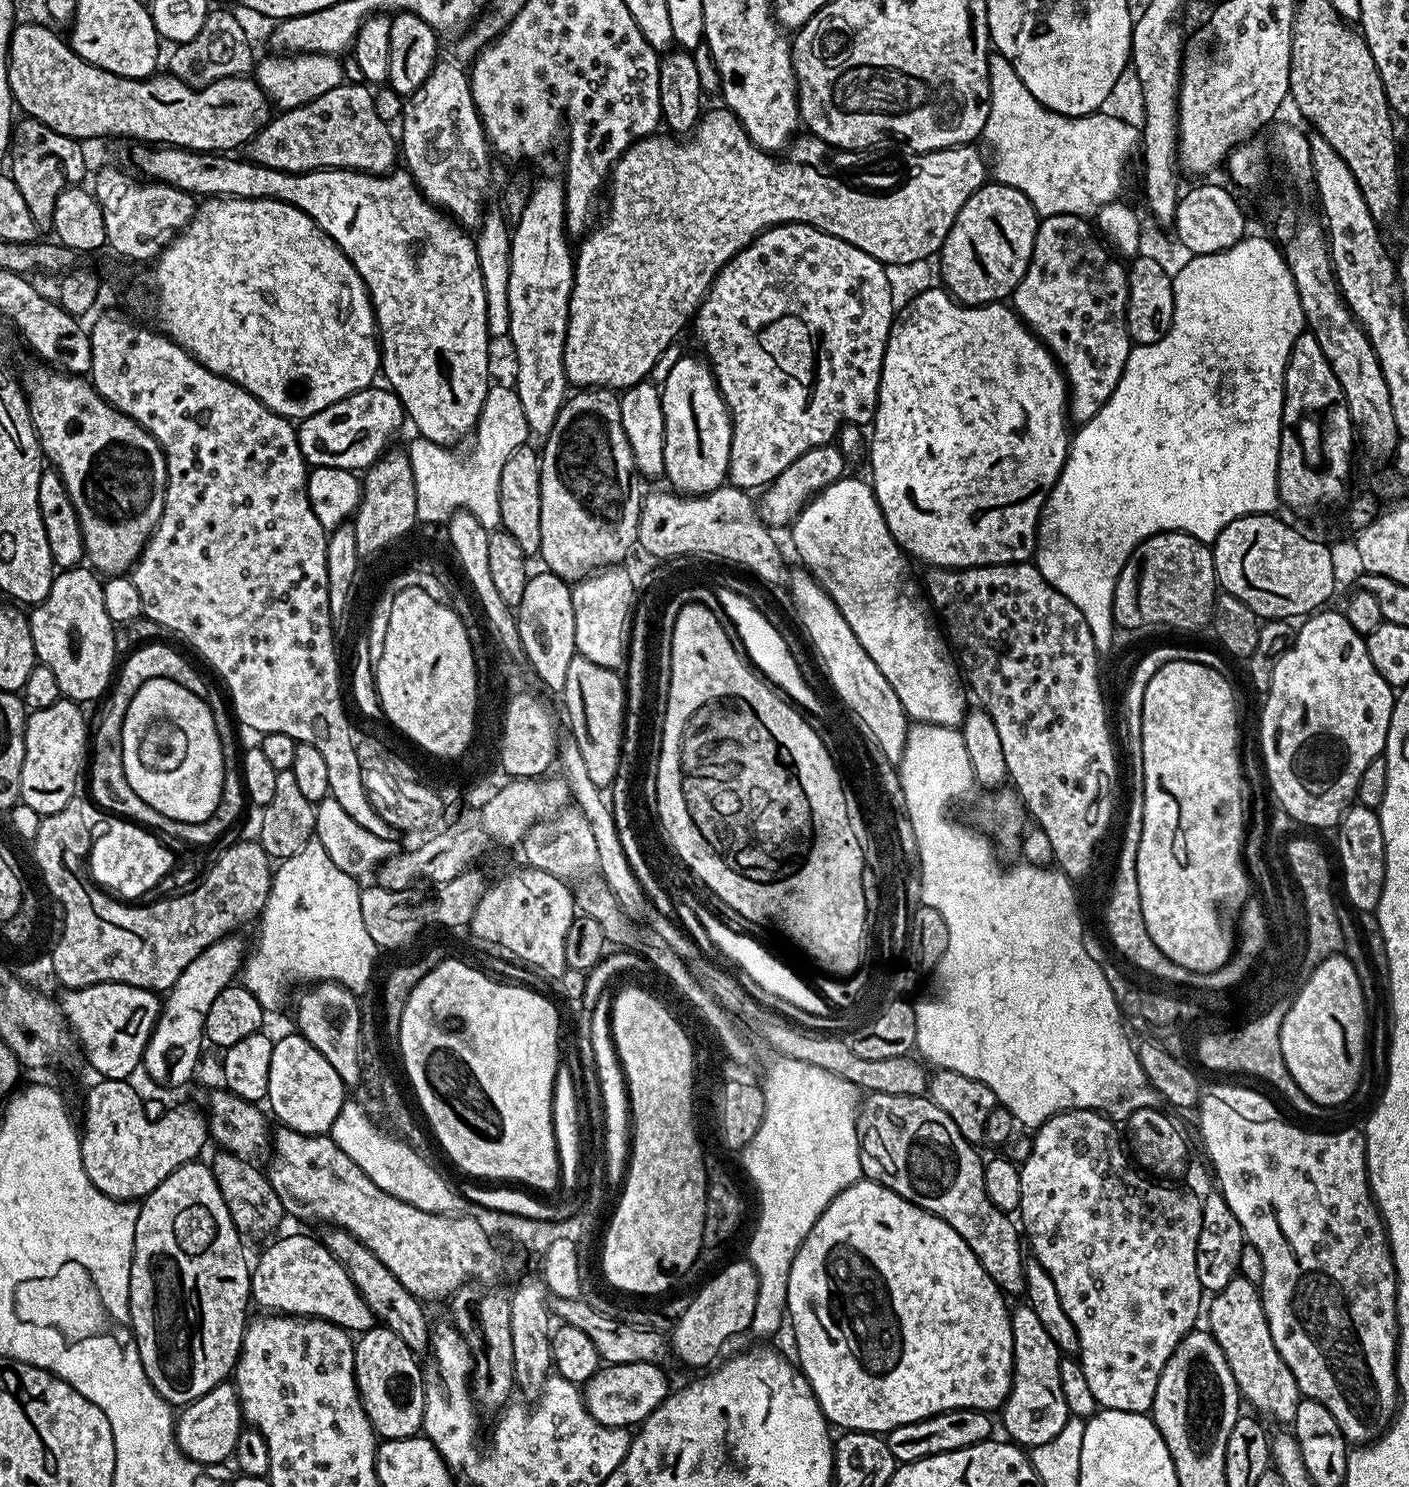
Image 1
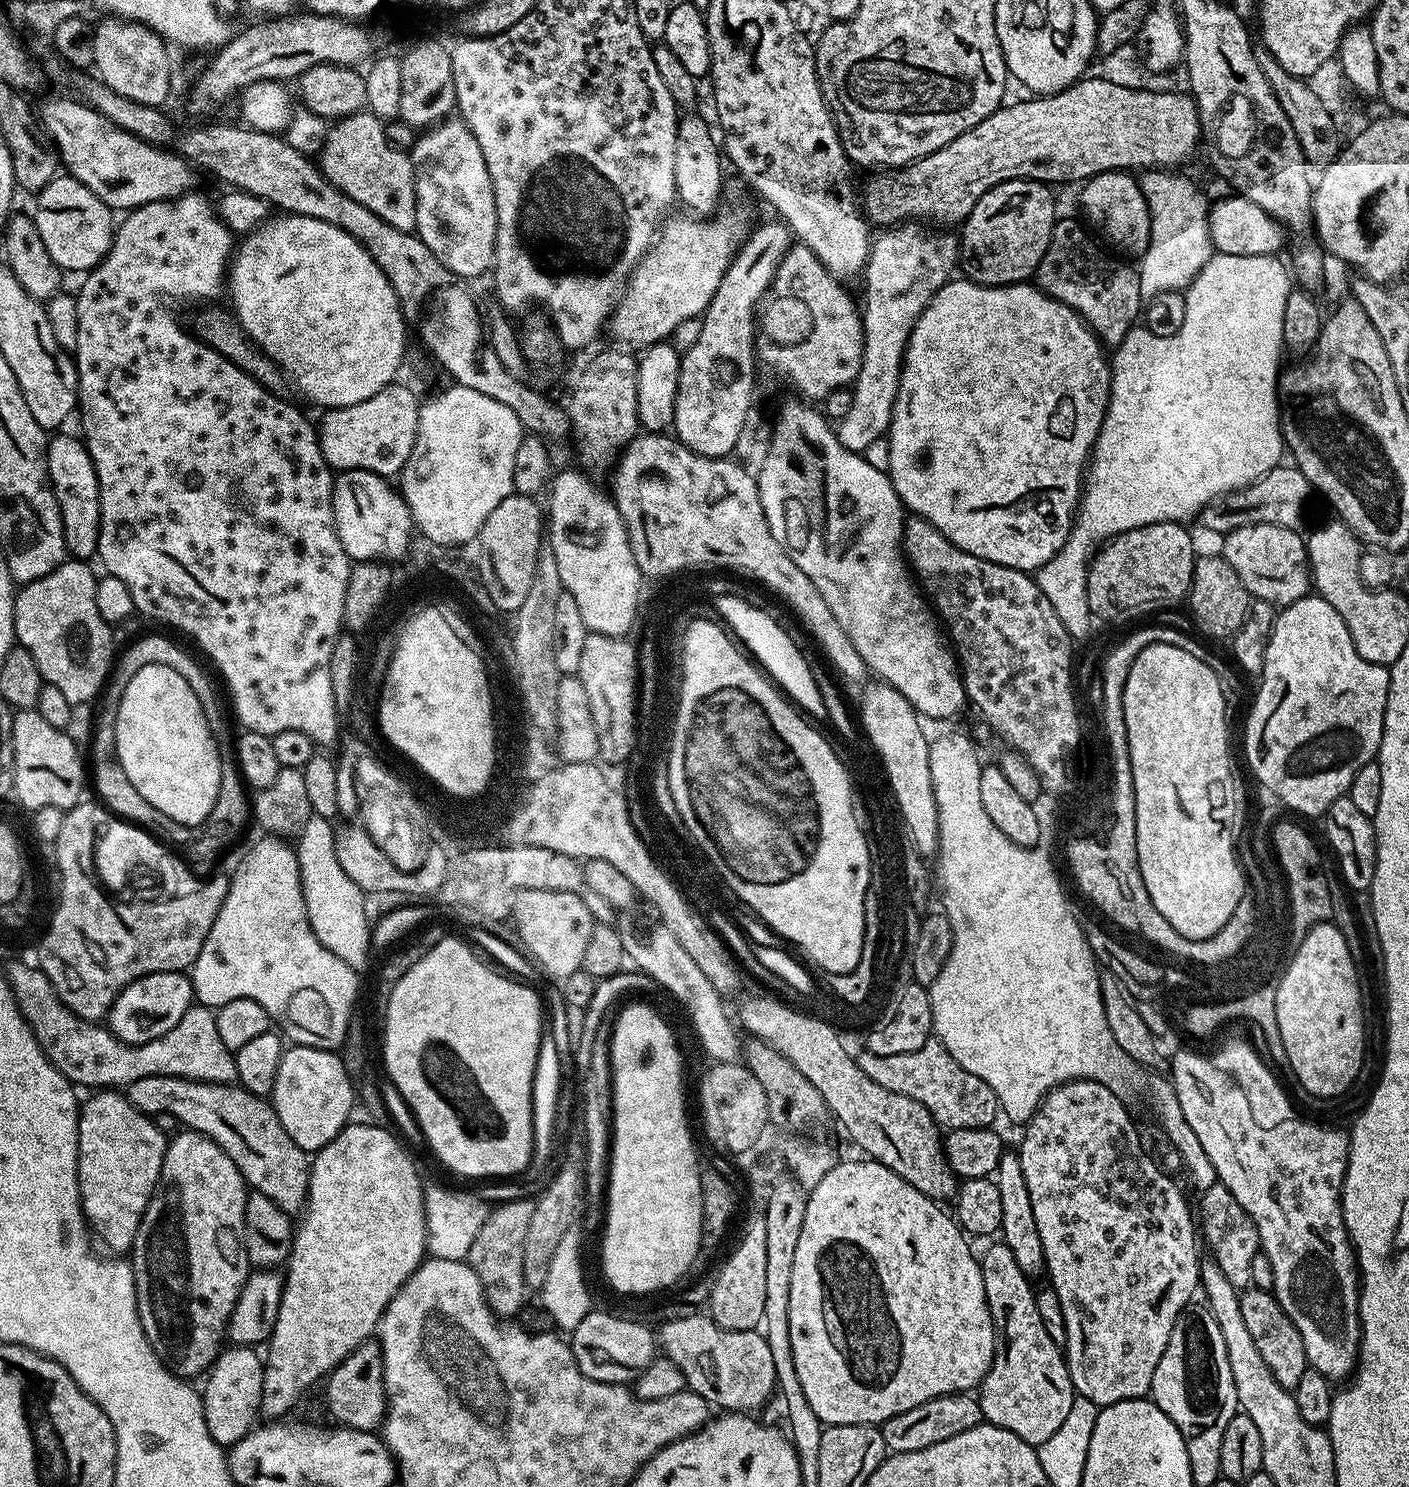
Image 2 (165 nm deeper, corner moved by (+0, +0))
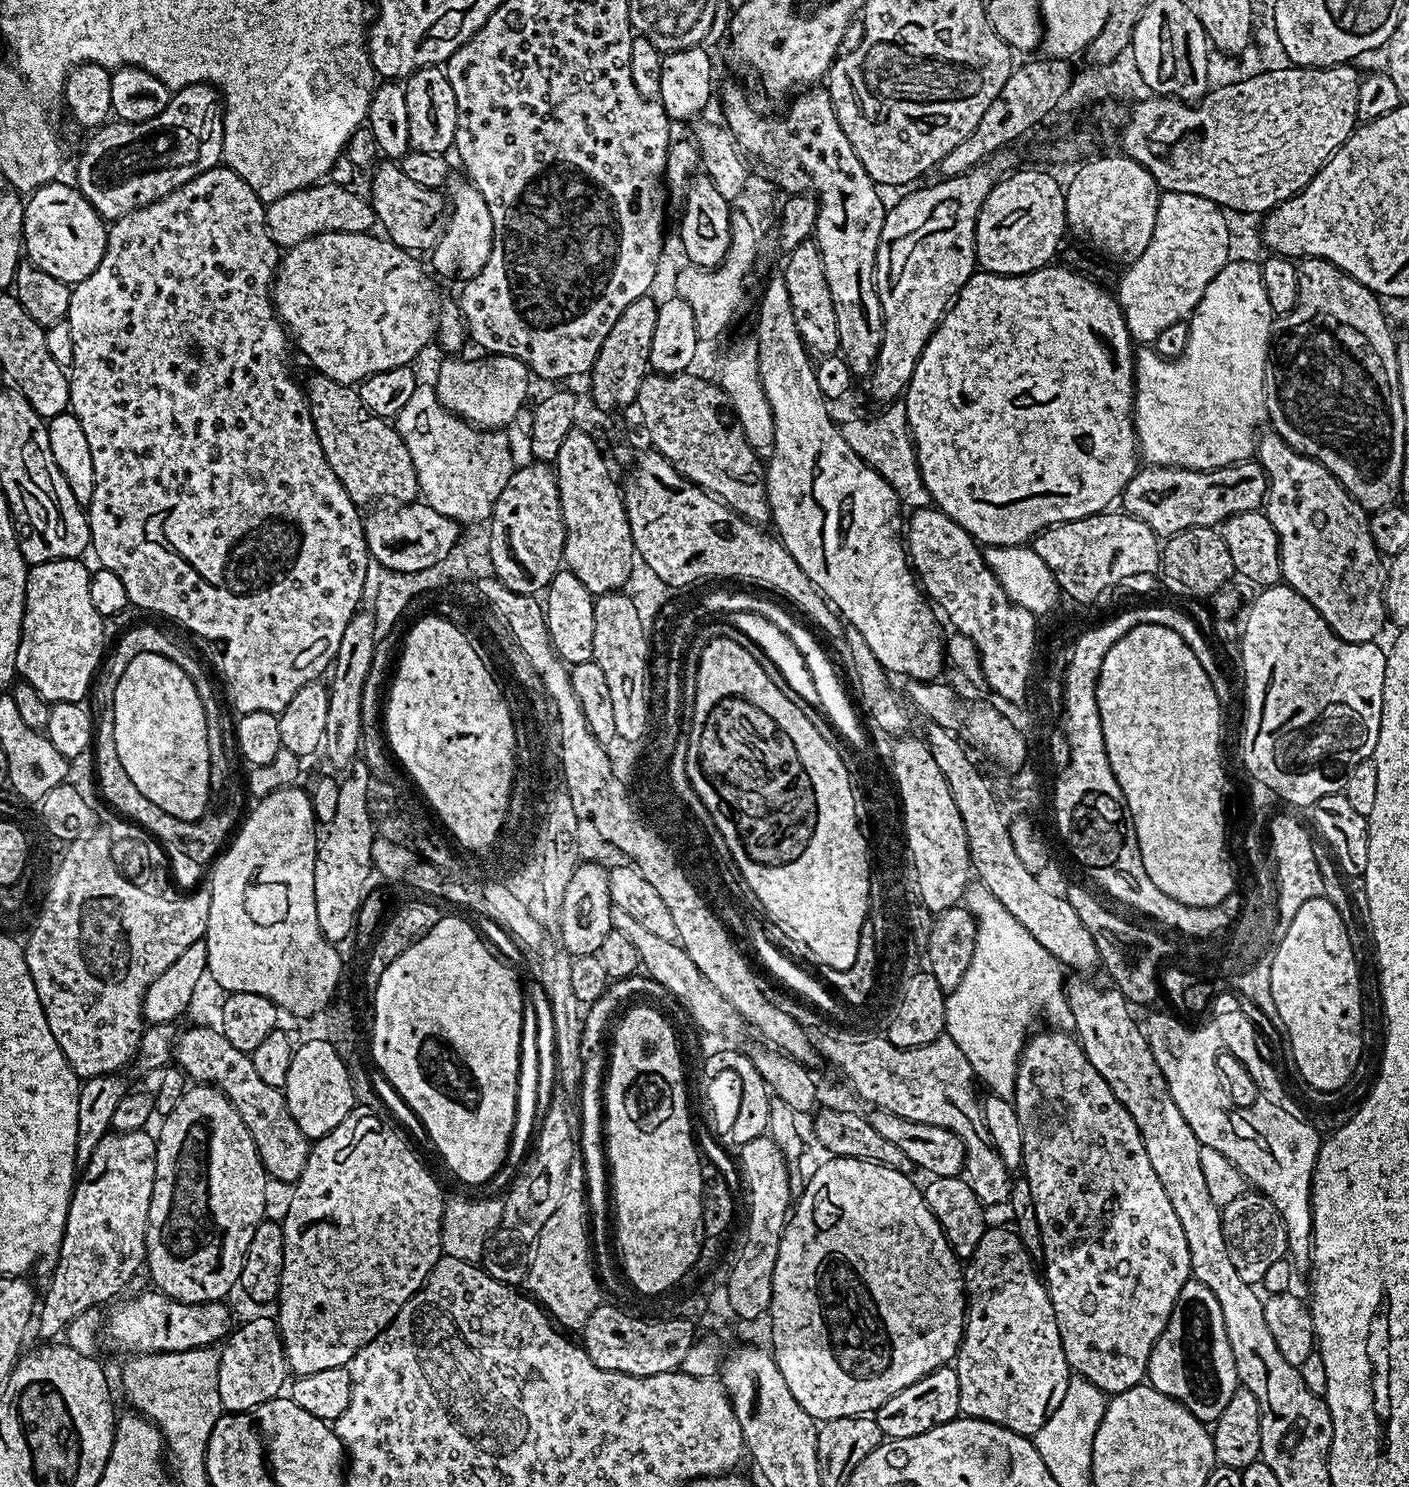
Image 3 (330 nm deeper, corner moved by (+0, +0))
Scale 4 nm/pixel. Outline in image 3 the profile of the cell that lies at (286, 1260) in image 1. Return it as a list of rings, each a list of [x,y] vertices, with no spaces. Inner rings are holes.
[[[149,1290],[125,1304],[117,1303],[108,1320],[102,1324],[102,1344],[113,1348],[116,1352],[128,1352],[124,1354],[143,1354],[145,1352],[185,1352],[191,1348],[211,1348],[219,1345],[229,1335],[232,1324],[232,1312],[227,1308],[227,1303],[212,1300],[208,1304],[187,1304],[171,1300],[162,1292]]]

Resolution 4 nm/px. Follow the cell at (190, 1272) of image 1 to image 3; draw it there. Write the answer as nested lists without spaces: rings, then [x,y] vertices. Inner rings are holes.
[[[196,1084],[185,1091],[184,1097],[170,1110],[170,1114],[163,1117],[160,1123],[160,1136],[155,1137],[156,1141],[156,1173],[154,1174],[154,1194],[150,1198],[150,1214],[146,1226],[146,1273],[153,1280],[155,1291],[164,1293],[171,1300],[186,1302],[187,1304],[208,1304],[212,1300],[223,1301],[224,1295],[231,1288],[235,1289],[240,1283],[244,1255],[250,1246],[250,1238],[254,1238],[254,1230],[266,1219],[264,1207],[268,1204],[268,1184],[270,1177],[262,1166],[260,1155],[256,1149],[254,1138],[250,1130],[246,1130],[246,1122],[238,1118],[238,1110],[227,1100],[218,1089],[207,1084]]]

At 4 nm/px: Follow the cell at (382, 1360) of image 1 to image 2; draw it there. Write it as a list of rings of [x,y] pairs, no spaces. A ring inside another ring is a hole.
[[[365,1342],[356,1347],[337,1368],[328,1373],[323,1388],[324,1404],[337,1425],[376,1432],[383,1425],[384,1413],[388,1410],[388,1397],[384,1394],[384,1359],[379,1343]]]

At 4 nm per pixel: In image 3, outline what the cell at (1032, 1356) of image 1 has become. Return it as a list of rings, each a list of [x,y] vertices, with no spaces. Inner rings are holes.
[[[985,1227],[978,1250],[967,1257],[964,1268],[966,1315],[964,1337],[956,1351],[954,1367],[958,1374],[958,1402],[961,1413],[974,1420],[994,1422],[1017,1432],[1019,1436],[1035,1437],[1066,1394],[1070,1369],[1062,1350],[1054,1306],[1050,1302],[1047,1283],[1030,1258],[1026,1246],[1011,1227]]]

